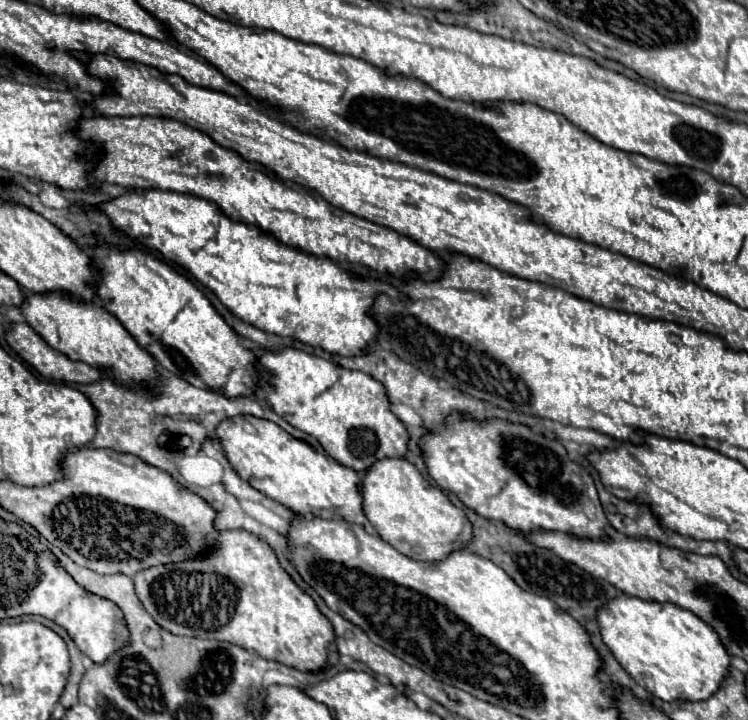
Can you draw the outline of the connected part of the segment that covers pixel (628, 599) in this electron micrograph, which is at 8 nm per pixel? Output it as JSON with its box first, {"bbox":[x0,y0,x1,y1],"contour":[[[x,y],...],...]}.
{"bbox":[596,594,730,702],"contour":[[[618,594],[596,610],[596,622],[602,642],[618,664],[638,686],[664,702],[704,700],[716,692],[720,678],[728,674],[730,656],[720,646],[716,632],[690,610],[676,604]]]}

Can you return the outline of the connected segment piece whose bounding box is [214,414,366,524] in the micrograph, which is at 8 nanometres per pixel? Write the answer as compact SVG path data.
M250 414L222 420L214 434L236 474L252 488L284 504L292 512L366 524L364 512L360 510L360 476L356 470L316 452L306 442L284 432L278 424Z

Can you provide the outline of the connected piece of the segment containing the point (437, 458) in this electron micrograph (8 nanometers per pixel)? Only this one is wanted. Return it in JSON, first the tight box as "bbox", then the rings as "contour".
{"bbox":[420,412,608,534],"contour":[[[452,412],[444,418],[444,426],[442,430],[432,430],[432,432],[426,432],[422,438],[420,438],[420,450],[422,450],[422,456],[424,456],[424,462],[426,462],[426,468],[428,468],[428,474],[430,478],[444,490],[450,490],[454,492],[468,508],[476,510],[476,514],[488,518],[488,520],[500,520],[504,522],[508,528],[512,530],[536,530],[536,528],[542,528],[542,530],[572,530],[572,534],[606,534],[604,528],[608,524],[604,512],[602,512],[602,504],[598,500],[598,492],[596,492],[596,486],[594,486],[594,480],[590,476],[590,472],[572,462],[568,458],[568,452],[566,448],[550,438],[550,436],[544,436],[540,432],[534,432],[530,426],[526,424],[512,424],[512,422],[506,422],[506,420],[500,420],[500,418],[490,418],[490,420],[472,420],[472,418],[464,418],[464,414],[460,412]]]}

